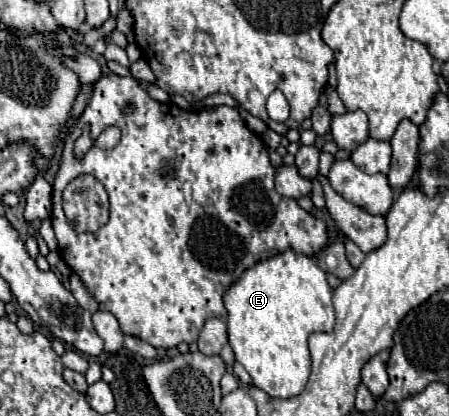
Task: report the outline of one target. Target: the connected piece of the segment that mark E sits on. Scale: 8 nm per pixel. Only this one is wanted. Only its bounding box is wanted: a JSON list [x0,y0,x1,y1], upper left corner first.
[224,251,334,397]

